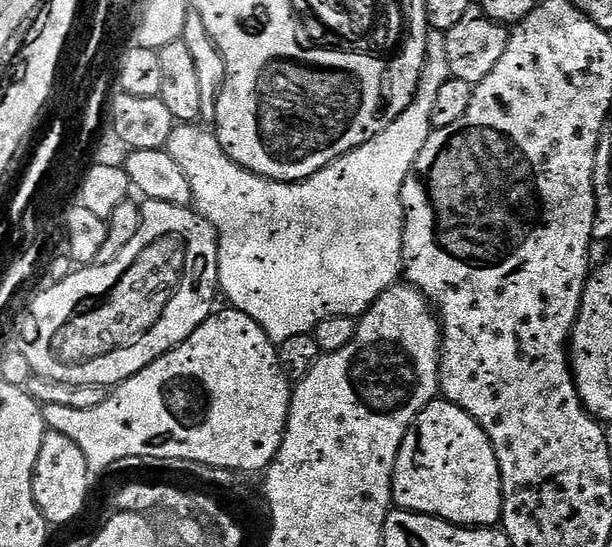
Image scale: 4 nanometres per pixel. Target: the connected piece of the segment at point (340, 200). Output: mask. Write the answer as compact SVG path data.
M431 29L427 35L427 57L423 60L423 72L419 74L419 89L415 92L415 97L409 103L409 107L385 131L381 131L373 139L369 139L364 145L359 145L353 151L341 155L333 163L329 163L321 171L317 171L312 177L306 177L303 181L274 181L268 177L262 177L256 173L251 173L245 167L241 167L221 147L218 137L210 128L202 129L199 123L179 123L172 129L169 139L166 143L166 150L169 155L177 162L177 167L185 171L185 179L189 179L191 188L191 199L193 208L199 216L206 219L219 237L219 288L222 296L227 296L226 304L232 309L241 311L249 315L265 331L269 340L276 343L285 339L293 339L293 335L302 333L311 333L317 323L321 323L330 317L345 315L356 319L366 313L367 308L392 285L400 280L403 271L403 200L401 199L401 187L417 159L421 155L421 147L431 134L431 116L433 115L433 106L437 100L437 91L441 91L441 83L450 79L449 59L445 59L445 39L446 33Z

